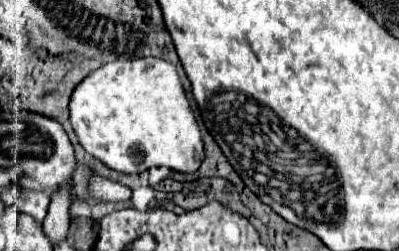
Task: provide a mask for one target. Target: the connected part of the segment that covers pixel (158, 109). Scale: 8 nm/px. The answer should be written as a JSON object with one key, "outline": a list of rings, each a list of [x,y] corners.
{"outline":[[[160,58],[116,60],[84,78],[70,98],[70,122],[82,148],[104,162],[108,168],[122,174],[140,174],[154,166],[166,166],[176,172],[192,174],[204,158],[204,142],[196,124],[194,112],[182,88],[176,68]]]}

